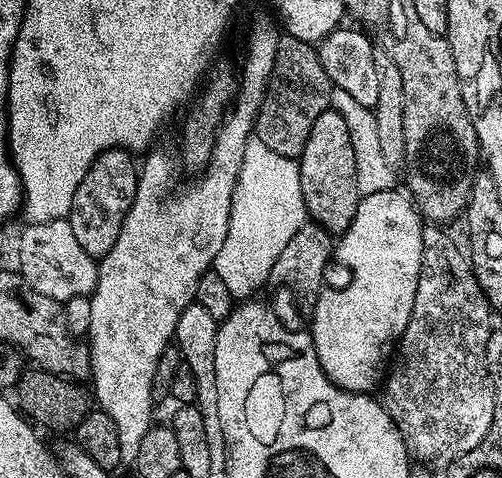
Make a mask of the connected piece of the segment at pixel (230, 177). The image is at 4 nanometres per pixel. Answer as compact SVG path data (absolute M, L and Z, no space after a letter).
M254 16L250 20L250 33L246 36L246 61L242 64L232 111L218 127L210 161L199 175L203 176L192 181L190 185L178 184L179 161L174 161L166 152L147 151L144 156L146 161L141 161L140 164L136 194L124 218L120 238L116 238L116 246L112 246L112 250L108 250L108 254L98 260L98 281L89 295L91 326L88 347L92 385L94 384L92 396L97 407L106 412L112 422L116 422L116 430L120 430L120 454L126 462L137 461L140 442L152 427L150 415L153 414L156 403L152 382L158 359L171 347L181 312L195 303L200 278L205 272L211 271L216 254L220 254L220 246L224 246L224 238L228 234L232 194L238 181L240 166L244 162L244 150L247 142L252 139L254 119L262 108L262 99L266 96L266 81L270 79L272 66L276 62L280 28L271 20L266 16Z

